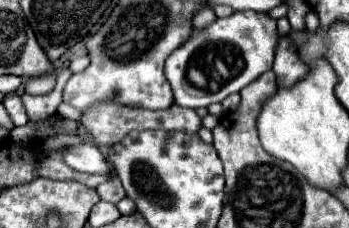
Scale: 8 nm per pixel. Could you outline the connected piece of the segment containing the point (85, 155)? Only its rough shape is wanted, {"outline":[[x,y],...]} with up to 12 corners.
{"outline":[[95,144],[71,146],[63,160],[77,172],[111,176],[113,168]]}

